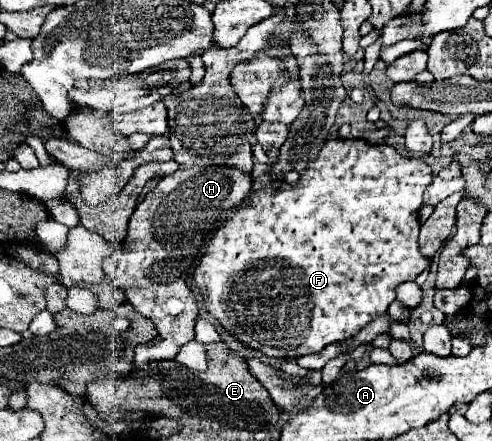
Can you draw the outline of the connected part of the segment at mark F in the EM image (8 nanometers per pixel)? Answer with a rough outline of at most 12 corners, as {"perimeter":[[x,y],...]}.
{"perimeter":[[327,140],[193,272],[237,340],[301,358],[429,266],[425,162]]}

